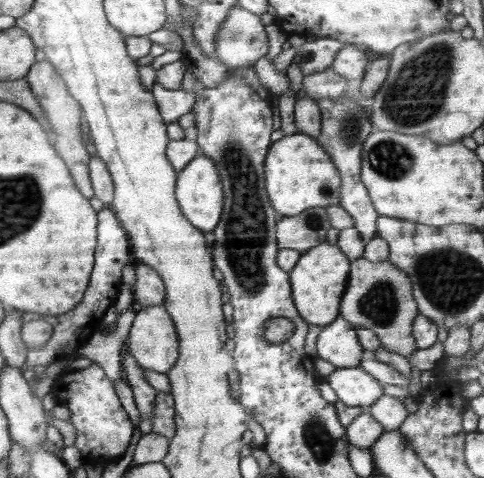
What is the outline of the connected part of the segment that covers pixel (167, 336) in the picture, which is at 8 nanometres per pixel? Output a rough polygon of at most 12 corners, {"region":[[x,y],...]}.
{"region":[[163,304],[136,313],[126,349],[147,370],[166,374],[179,338]]}

